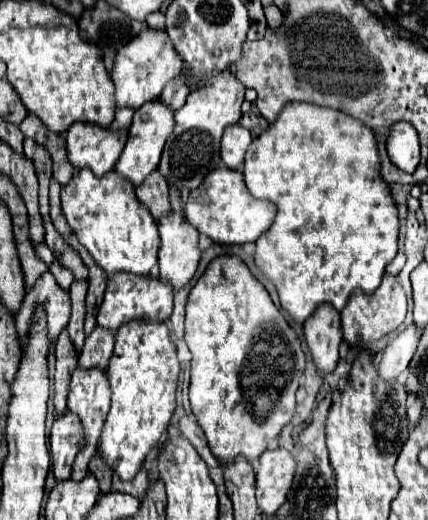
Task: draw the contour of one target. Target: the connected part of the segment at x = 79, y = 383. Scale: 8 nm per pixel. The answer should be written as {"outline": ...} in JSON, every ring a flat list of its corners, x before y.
{"outline":[[76,370,72,374,72,382,70,382,70,394,68,394,68,410,72,414,76,414,84,426,84,444,74,460,74,466,72,466,72,480,74,482,80,482,82,478,88,476,88,462,92,460,92,456,96,454,96,448,98,448,98,438,102,434,102,428,104,428,104,422,106,422,106,414,108,414,108,408,110,408,110,386,108,386,108,380,106,380,106,374,102,370,88,370,88,372,82,372,82,370]]}

